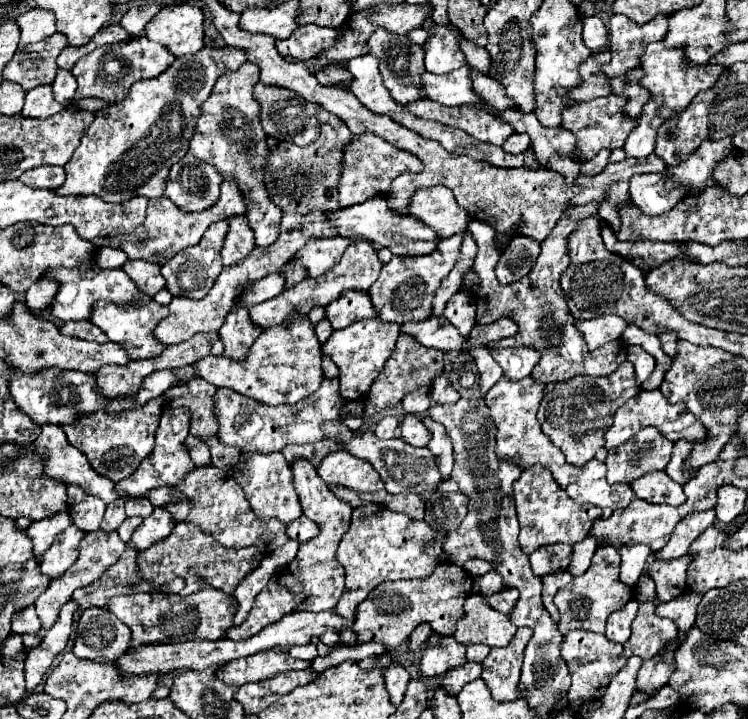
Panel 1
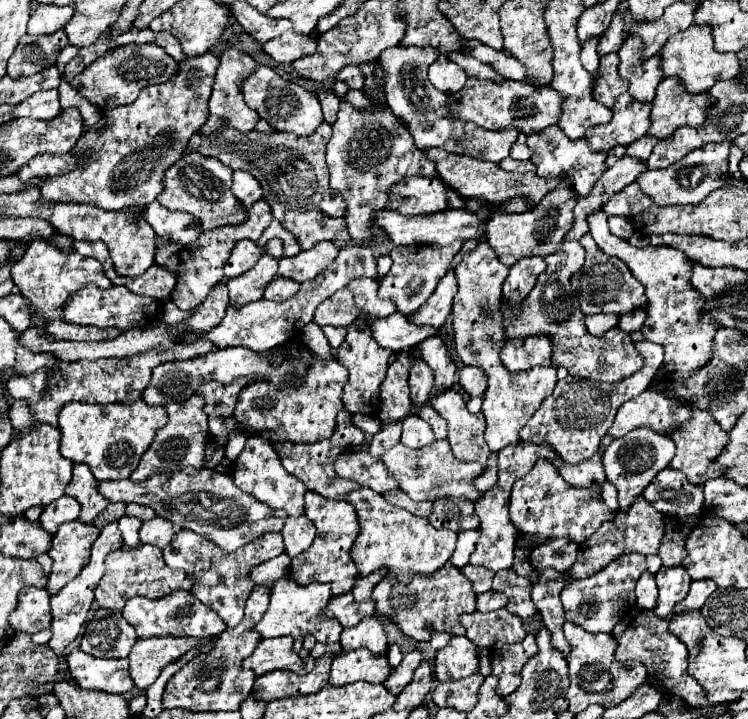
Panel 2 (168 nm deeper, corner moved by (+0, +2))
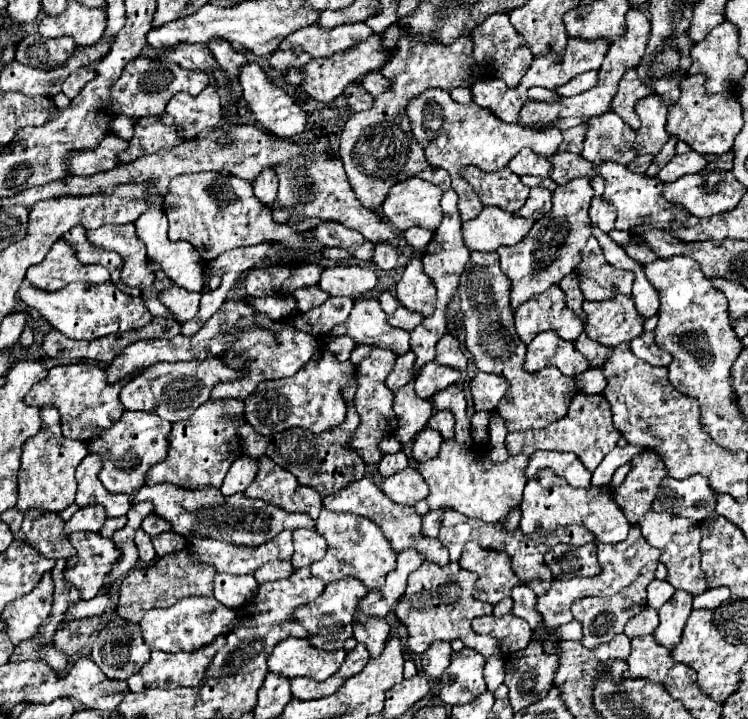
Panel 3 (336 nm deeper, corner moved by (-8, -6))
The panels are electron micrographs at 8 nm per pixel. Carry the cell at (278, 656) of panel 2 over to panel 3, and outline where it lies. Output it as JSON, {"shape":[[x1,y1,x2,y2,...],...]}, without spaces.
{"shape":[[286,638,284,642,276,644,272,654,268,656,268,668,270,672,286,678,304,676,312,680,326,680,340,668,344,658,344,650,326,652,314,648,302,638]]}

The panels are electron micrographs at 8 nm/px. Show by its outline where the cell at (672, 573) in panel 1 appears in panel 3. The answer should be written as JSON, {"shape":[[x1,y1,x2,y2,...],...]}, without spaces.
{"shape":[[676,590,674,596,658,610,660,626,654,632,656,640,672,650,680,642,690,612,692,612,692,594]]}

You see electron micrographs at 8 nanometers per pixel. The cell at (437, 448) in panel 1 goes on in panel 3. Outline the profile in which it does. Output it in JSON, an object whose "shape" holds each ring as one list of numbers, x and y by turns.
{"shape":[[434,412,434,416,428,422,428,426,438,430,444,440,452,440,454,438,454,416,450,412]]}

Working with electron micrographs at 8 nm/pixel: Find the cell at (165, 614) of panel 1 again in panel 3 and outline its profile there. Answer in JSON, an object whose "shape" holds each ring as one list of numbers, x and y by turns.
{"shape":[[190,596,190,598,178,600,170,608,156,608,152,612,146,612,140,622,142,636,144,636,144,642,148,644,148,648,150,650,158,648,164,652,200,650,200,648,208,646,216,636,232,632,238,626,240,626,240,620,238,620,236,612,232,612,230,608,220,604,216,598,204,598,204,596,202,598]]}

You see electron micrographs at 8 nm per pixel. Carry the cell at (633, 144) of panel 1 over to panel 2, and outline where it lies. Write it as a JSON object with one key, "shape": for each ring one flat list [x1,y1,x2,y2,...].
{"shape":[[664,78,658,84,656,98,652,102,652,128,650,134,656,138,668,138,680,126,698,128,706,122,708,110,714,106,714,98,708,94,690,94,684,84,676,78]]}

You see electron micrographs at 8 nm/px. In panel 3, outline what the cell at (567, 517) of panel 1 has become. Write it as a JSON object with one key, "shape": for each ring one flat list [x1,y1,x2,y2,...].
{"shape":[[550,468,540,470,532,480,528,480,524,488,524,498,522,498,522,520,520,520,520,530,524,534,532,532,552,532,556,528,564,528,570,524,584,524,596,538,596,542,622,542,628,536,630,524,620,512,620,506,612,500,612,492,608,486,604,488,572,488,564,484,566,480,556,476]]}

